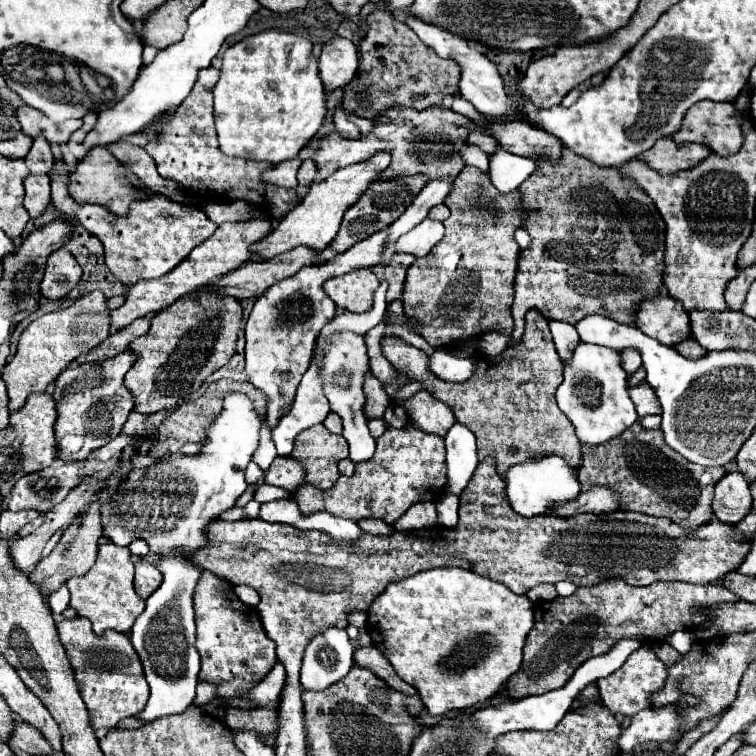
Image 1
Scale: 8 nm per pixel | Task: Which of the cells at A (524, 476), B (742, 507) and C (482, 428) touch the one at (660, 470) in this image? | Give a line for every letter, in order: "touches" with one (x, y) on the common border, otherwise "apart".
A: touches (578, 480)
B: touches (713, 496)
C: touches (581, 456)

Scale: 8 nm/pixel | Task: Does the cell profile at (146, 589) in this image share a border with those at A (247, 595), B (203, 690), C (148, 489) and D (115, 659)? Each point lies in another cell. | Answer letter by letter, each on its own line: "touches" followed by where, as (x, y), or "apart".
A: apart
B: apart
C: touches (161, 575)
D: apart

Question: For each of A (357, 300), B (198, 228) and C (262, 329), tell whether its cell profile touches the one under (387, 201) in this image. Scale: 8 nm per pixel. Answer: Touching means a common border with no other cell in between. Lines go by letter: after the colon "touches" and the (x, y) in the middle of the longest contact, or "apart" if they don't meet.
A: apart
B: apart
C: touches (361, 240)

